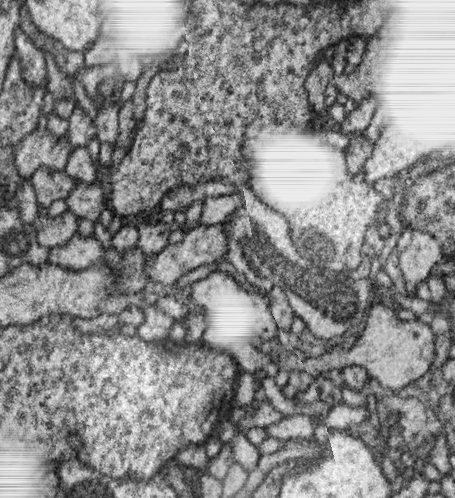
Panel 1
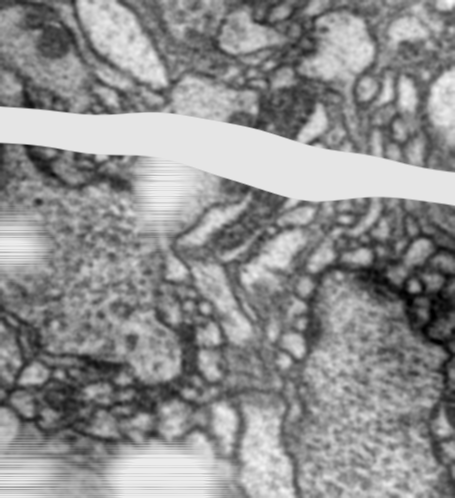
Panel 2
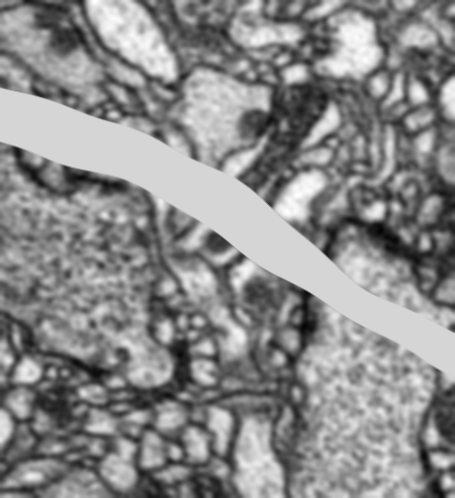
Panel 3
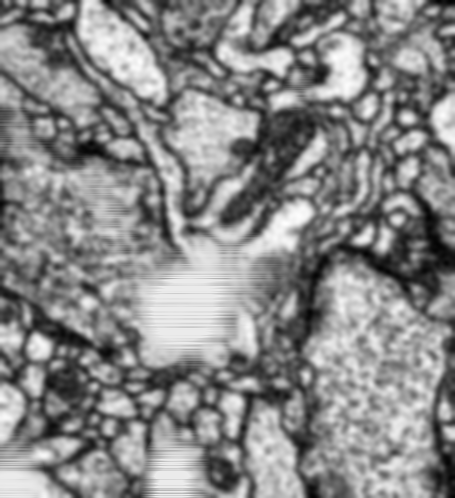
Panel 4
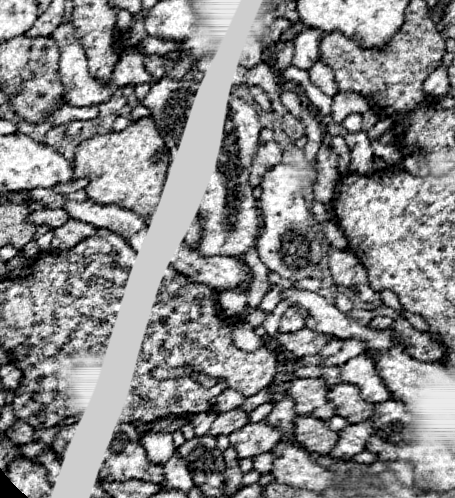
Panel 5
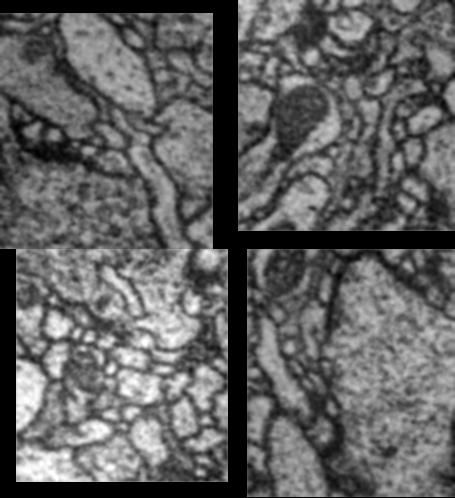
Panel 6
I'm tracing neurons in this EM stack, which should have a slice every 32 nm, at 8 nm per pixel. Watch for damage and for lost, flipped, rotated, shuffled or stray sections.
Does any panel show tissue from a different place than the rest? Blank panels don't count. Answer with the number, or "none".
none

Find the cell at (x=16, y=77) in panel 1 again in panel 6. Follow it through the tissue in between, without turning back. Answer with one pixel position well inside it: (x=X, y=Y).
(x=116, y=461)

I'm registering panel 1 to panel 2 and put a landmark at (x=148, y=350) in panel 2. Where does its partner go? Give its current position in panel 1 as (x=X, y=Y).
(x=139, y=179)

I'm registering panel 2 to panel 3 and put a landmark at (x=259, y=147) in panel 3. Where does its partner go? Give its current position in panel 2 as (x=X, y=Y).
(x=243, y=203)

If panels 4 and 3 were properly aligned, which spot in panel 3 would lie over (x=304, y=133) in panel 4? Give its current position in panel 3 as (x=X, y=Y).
(x=317, y=105)

